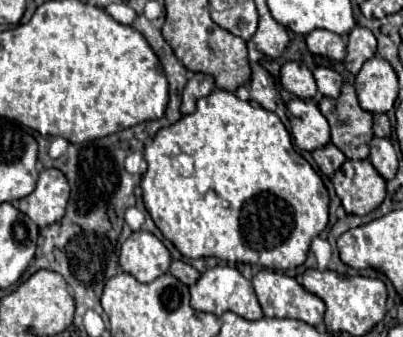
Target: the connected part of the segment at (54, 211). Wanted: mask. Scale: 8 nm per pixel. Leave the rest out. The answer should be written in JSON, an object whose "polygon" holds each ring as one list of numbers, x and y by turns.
{"polygon":[[44,169,36,189,18,201,18,209,26,213,38,227,48,227,64,217,70,197,70,185,62,171]]}

